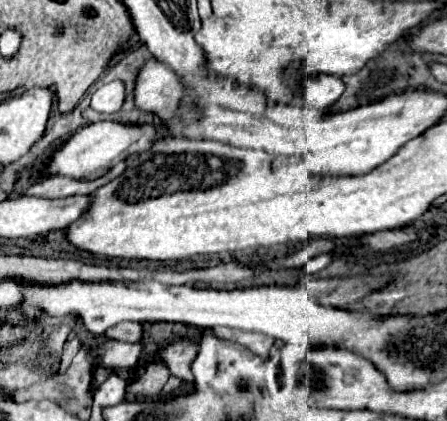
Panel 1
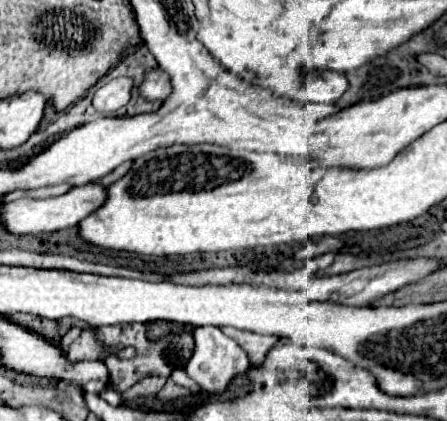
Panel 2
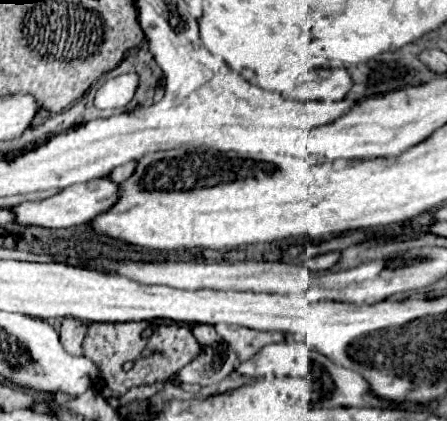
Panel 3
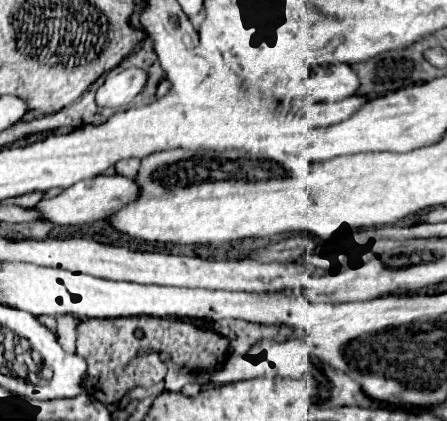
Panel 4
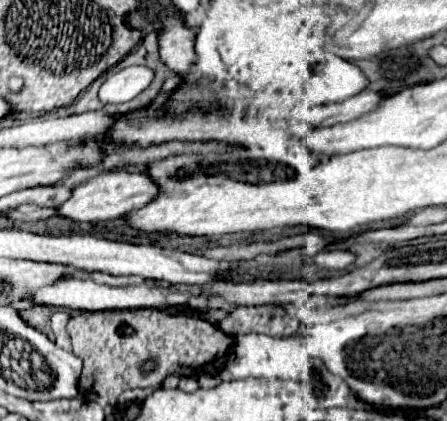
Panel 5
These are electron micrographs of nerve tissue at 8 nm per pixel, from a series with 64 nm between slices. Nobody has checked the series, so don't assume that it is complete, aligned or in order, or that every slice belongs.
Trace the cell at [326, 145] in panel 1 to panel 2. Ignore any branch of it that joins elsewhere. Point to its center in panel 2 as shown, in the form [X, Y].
[369, 135]

